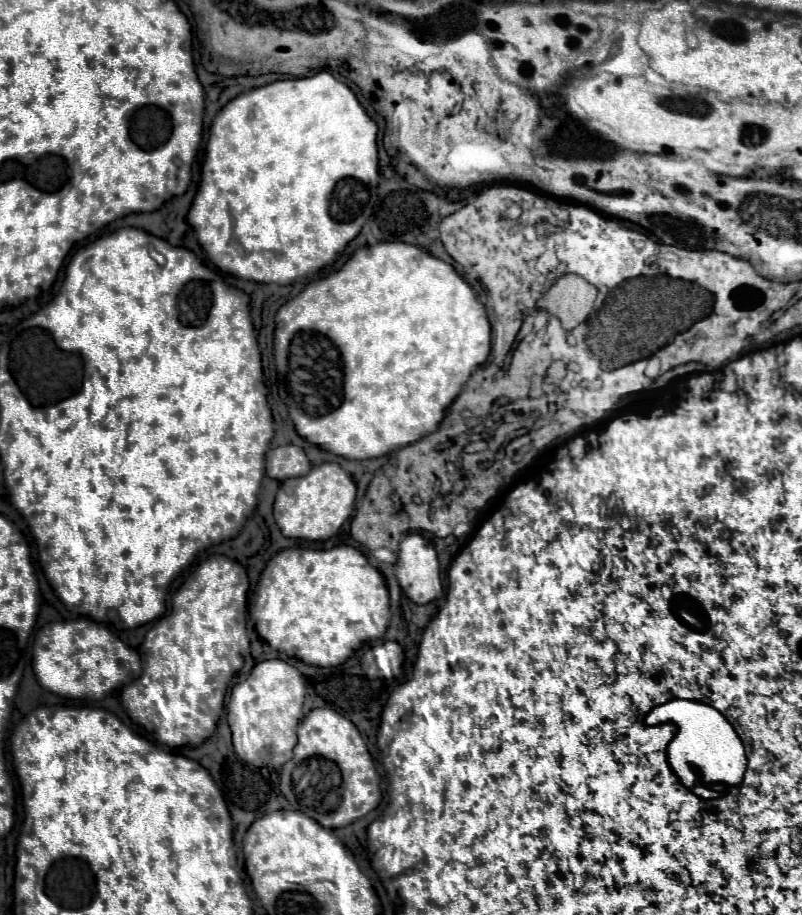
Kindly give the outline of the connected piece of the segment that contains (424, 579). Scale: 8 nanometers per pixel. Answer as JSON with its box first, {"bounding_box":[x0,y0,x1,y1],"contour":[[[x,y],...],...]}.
{"bounding_box":[397,534,441,604],"contour":[[[407,534],[399,544],[397,580],[415,604],[427,604],[441,594],[439,560],[433,544],[421,534]]]}

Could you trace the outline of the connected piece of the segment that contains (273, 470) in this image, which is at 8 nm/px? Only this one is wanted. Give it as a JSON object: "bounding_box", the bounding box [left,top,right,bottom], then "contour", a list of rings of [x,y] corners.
{"bounding_box":[267,446,311,480],"contour":[[[279,446],[267,452],[267,476],[275,480],[305,476],[311,464],[299,446]]]}

